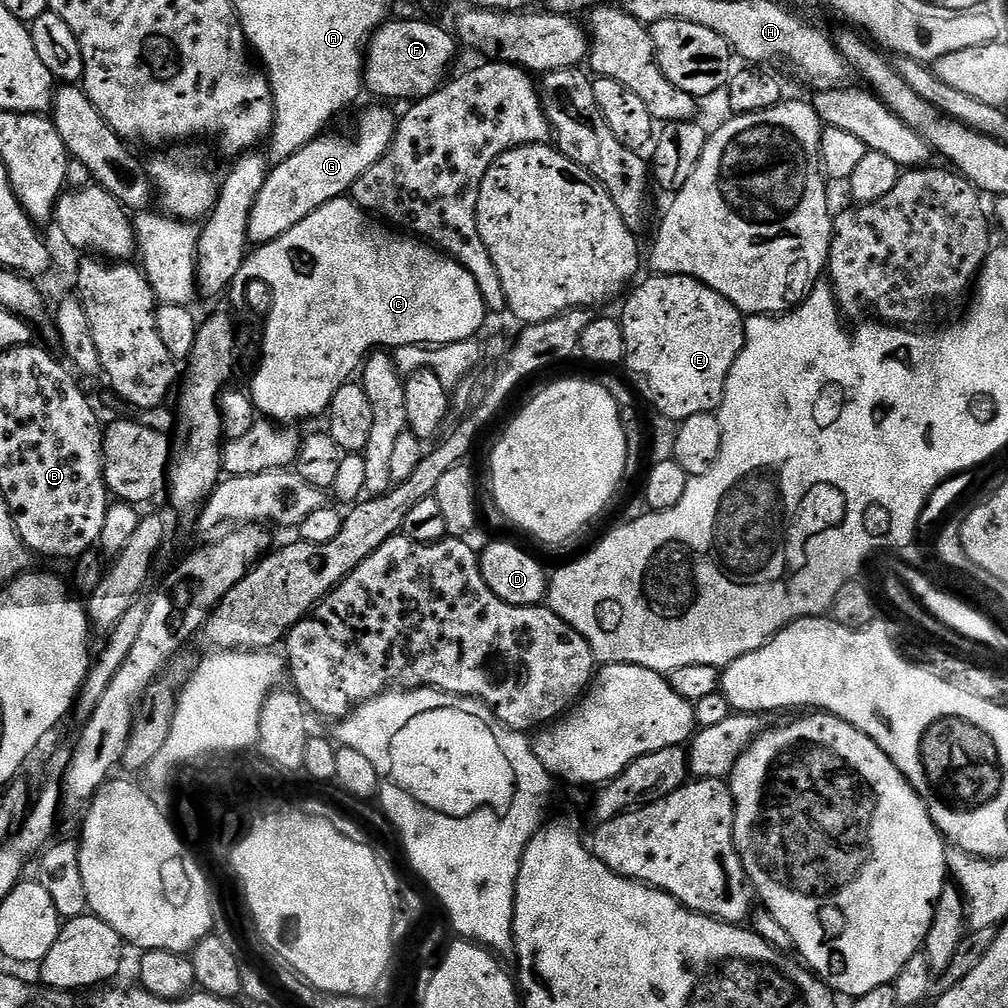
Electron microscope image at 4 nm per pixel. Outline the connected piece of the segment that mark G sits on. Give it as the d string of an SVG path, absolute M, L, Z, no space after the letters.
M380 107L384 108L368 108L357 118L356 133L353 136L321 134L310 141L306 147L299 148L293 156L286 158L286 162L275 165L269 171L262 190L258 190L254 208L250 210L249 245L259 246L269 244L271 240L277 240L282 234L286 234L286 230L298 226L298 222L302 222L302 218L306 218L314 210L326 206L326 202L339 200L351 193L352 188L358 182L358 178L362 178L362 174L366 174L366 170L370 170L370 166L374 166L374 162L378 162L387 154L389 146L392 145L392 139L396 136L397 113L394 114L388 109L391 107Z

